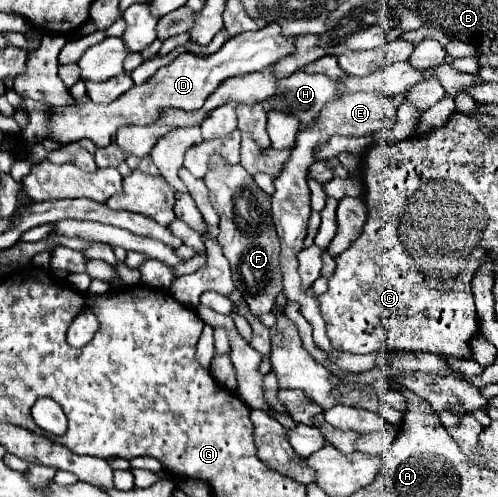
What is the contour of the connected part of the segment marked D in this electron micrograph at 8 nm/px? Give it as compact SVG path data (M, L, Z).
M267 23L263 29L247 31L241 35L231 37L223 43L223 47L213 55L193 55L193 53L181 53L171 65L161 67L151 79L147 79L143 85L131 87L127 93L123 93L117 101L109 105L99 105L93 101L83 101L77 105L65 105L61 107L49 107L39 101L23 99L23 113L27 115L29 123L21 131L19 141L25 147L33 147L39 143L39 137L49 137L51 141L59 145L67 145L71 141L89 139L97 147L109 145L113 133L121 125L147 125L149 121L157 119L157 113L165 107L179 107L185 111L195 111L203 105L203 101L219 87L219 83L227 77L239 77L255 71L269 69L273 63L285 59L287 55L295 53L293 37L285 37L281 33L279 23Z

